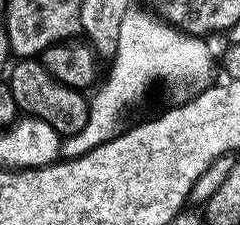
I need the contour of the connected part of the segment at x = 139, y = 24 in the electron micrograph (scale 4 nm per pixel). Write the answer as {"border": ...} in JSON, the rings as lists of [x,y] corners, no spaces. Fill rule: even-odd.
{"border":[[[130,17],[123,21],[123,29],[119,29],[119,49],[111,59],[113,68],[105,84],[103,79],[96,88],[97,93],[91,97],[93,106],[89,123],[82,134],[72,136],[71,143],[78,147],[78,152],[90,151],[92,147],[112,139],[118,130],[117,117],[125,106],[135,102],[156,79],[166,79],[169,83],[193,82],[197,89],[204,89],[214,82],[213,55],[204,38],[186,35],[155,17],[148,18]]]}

